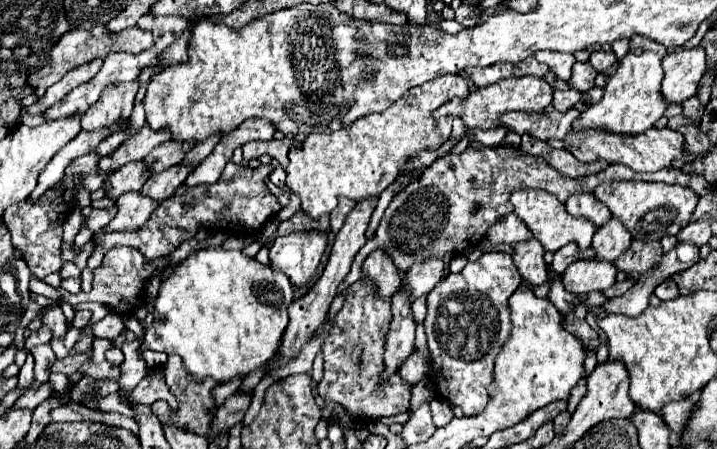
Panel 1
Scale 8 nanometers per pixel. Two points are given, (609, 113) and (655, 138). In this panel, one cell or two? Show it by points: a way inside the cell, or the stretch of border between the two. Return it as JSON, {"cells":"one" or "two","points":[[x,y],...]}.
{"cells":"two","points":[[572,130],[595,129],[605,131],[606,133],[615,133],[616,135],[632,136],[645,133],[648,129],[655,127]]}

